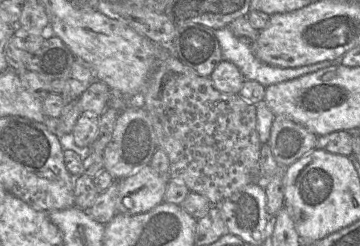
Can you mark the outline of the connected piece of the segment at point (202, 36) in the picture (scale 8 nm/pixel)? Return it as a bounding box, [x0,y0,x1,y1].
[168,25,223,77]

